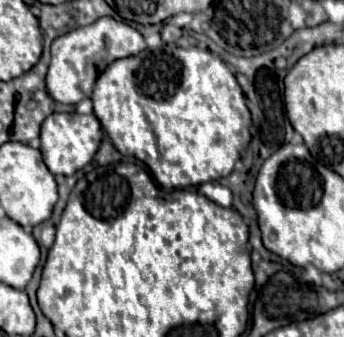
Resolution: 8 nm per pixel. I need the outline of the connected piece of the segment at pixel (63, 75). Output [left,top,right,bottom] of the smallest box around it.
[45,16,145,104]

